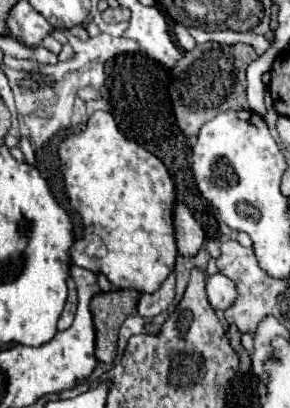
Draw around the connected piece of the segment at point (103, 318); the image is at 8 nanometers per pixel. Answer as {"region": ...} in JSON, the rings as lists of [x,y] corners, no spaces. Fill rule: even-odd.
{"region":[[[108,291],[92,299],[90,311],[96,325],[96,357],[102,363],[112,363],[116,357],[118,329],[138,305],[138,291]]]}

